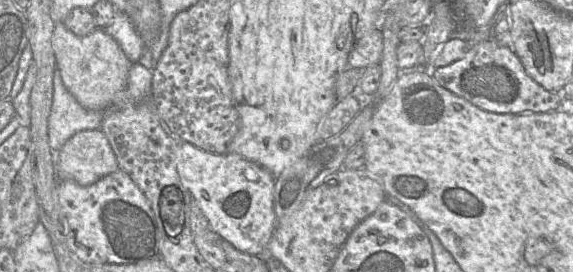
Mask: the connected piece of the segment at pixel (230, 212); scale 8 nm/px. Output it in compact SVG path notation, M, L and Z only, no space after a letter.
M175 133L172 137L176 139L176 165L183 189L189 191L197 201L199 208L208 220L209 228L243 253L250 255L262 253L276 228L275 177L262 166L239 154L214 154L181 140Z

